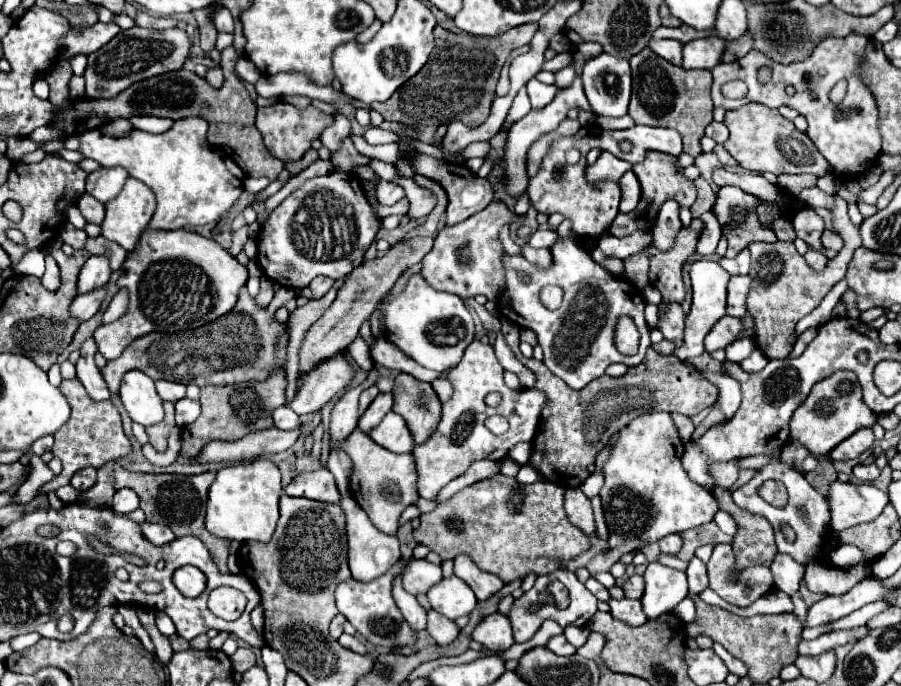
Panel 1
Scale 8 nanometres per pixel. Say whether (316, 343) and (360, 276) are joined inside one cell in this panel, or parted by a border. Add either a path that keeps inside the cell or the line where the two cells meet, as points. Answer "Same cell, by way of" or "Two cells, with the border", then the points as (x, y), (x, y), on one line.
Same cell, by way of (340, 309)

